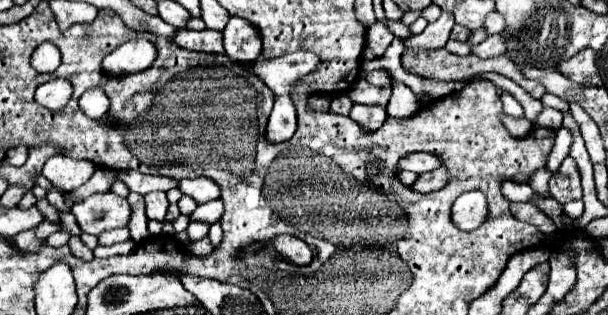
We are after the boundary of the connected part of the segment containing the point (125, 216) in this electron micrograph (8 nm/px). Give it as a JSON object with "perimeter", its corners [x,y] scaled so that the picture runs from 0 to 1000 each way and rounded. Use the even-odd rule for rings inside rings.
{"perimeter":[[[156,613],[133,644],[117,657],[133,733],[150,746],[166,746],[169,733],[189,721],[209,721],[215,695],[215,657],[209,632],[189,613]]]}

